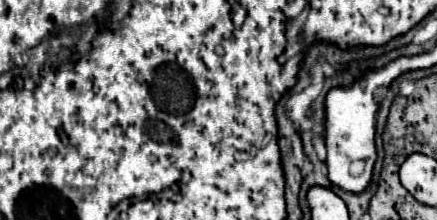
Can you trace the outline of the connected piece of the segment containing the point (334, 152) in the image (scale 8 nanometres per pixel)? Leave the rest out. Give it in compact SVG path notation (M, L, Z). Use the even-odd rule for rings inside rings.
M367 72L361 80L353 82L351 86L331 88L325 96L325 146L327 146L327 176L331 184L341 186L347 192L363 192L371 182L373 164L377 160L375 150L375 116L377 116L377 102L373 100L373 90L377 86L389 86L393 78L383 78L381 72ZM353 162L365 162L365 172L359 176L351 174Z

